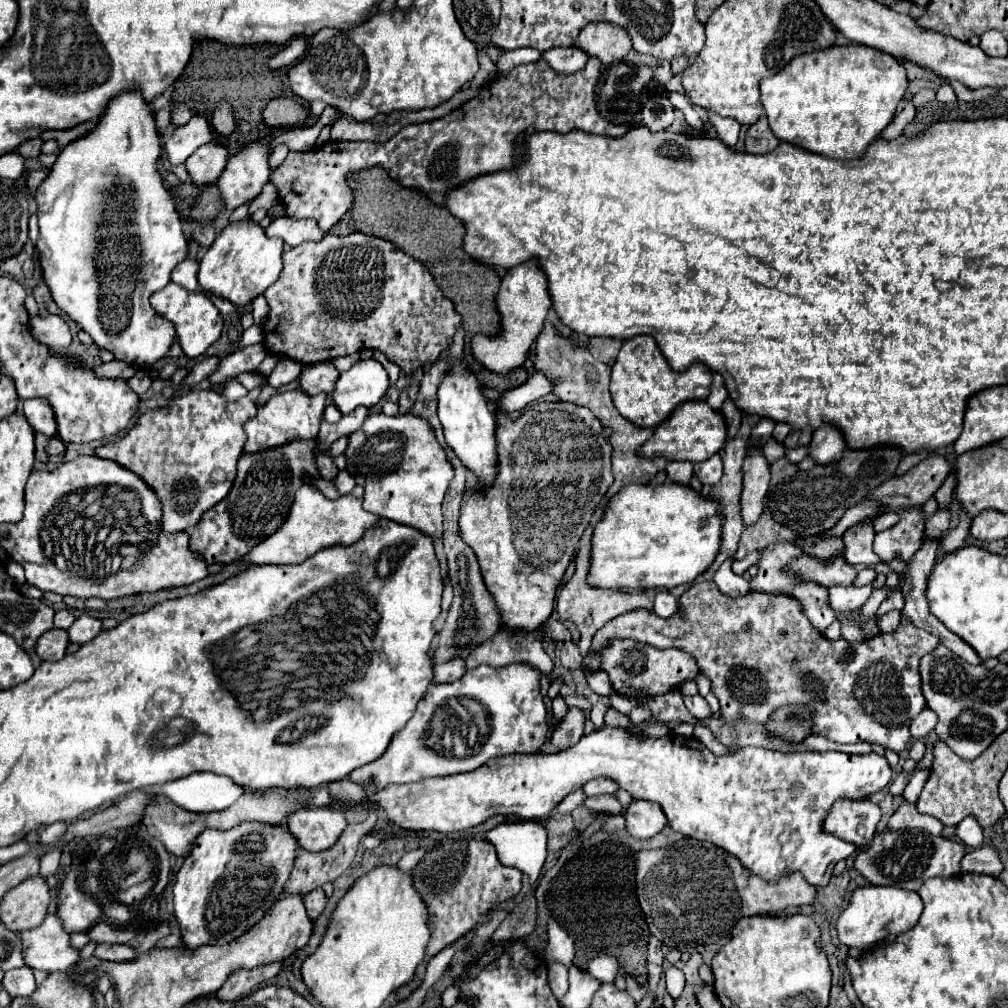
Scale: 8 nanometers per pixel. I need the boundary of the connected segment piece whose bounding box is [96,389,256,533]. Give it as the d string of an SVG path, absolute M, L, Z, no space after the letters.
M212 389L192 391L190 395L172 399L170 405L164 409L146 411L144 415L140 415L138 423L124 437L98 447L96 455L120 463L122 467L138 473L144 481L148 481L148 485L152 485L152 489L158 493L164 505L162 529L166 533L190 531L198 523L202 513L214 507L218 501L222 501L230 491L232 481L236 477L236 463L246 443L242 425L254 415L256 415L256 403L248 397L242 397L238 401L226 401Z

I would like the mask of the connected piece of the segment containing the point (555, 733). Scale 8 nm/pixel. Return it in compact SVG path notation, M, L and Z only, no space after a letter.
M568 707L566 715L560 721L554 721L554 717L550 717L550 725L548 725L550 743L556 749L566 749L576 745L584 735L584 721L586 721L586 715L578 707Z

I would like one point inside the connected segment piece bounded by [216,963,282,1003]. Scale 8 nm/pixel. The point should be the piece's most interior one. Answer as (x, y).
(242, 982)

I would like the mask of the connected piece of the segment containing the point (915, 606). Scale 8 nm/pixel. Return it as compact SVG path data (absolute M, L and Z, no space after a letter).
M924 535L924 545L916 551L916 557L912 557L912 561L906 563L906 569L904 569L904 573L902 573L902 587L900 587L900 589L902 589L902 595L904 595L904 609L902 609L902 615L904 615L904 617L910 617L912 625L916 625L916 627L920 627L920 629L924 629L924 631L936 635L936 637L940 639L940 643L942 643L944 647L948 647L952 653L956 653L958 657L966 659L966 661L972 663L972 665L980 665L982 661L980 661L980 657L976 657L976 651L974 651L970 645L964 645L964 641L960 641L960 637L956 637L950 629L946 629L946 625L940 623L936 617L932 617L932 613L928 611L928 601L926 601L926 597L924 597L924 589L926 589L928 573L932 571L932 565L934 565L934 561L936 561L936 555L940 553L940 541L942 541L942 539L938 539L938 537L928 537L928 535Z

